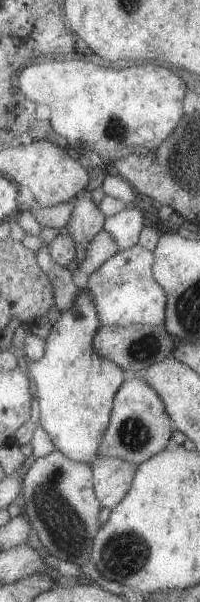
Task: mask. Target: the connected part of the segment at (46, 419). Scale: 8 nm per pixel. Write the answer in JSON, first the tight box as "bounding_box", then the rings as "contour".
{"bounding_box":[29,289,125,465],"contour":[[[84,289],[76,307],[62,314],[52,328],[45,359],[29,361],[39,391],[41,425],[53,438],[57,450],[90,465],[99,457],[98,450],[111,423],[115,397],[125,381],[124,368],[101,357],[95,350],[93,338],[100,326],[96,304]]]}

